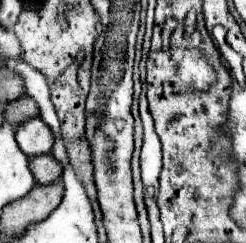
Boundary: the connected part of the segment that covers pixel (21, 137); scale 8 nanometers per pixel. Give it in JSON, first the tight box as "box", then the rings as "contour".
{"box":[17,118,53,156],"contour":[[[31,118],[17,126],[17,144],[27,156],[49,154],[53,148],[53,132],[41,118]]]}

